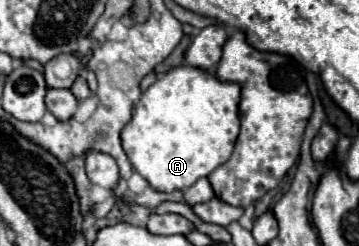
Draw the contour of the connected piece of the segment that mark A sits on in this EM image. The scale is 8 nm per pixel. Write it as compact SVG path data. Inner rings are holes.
M180 65L170 69L164 77L152 83L140 97L130 123L122 129L122 147L134 167L156 191L172 193L176 189L186 189L194 185L200 177L208 177L218 165L230 159L234 143L240 133L240 85L230 81L220 81L216 75L192 67Z

